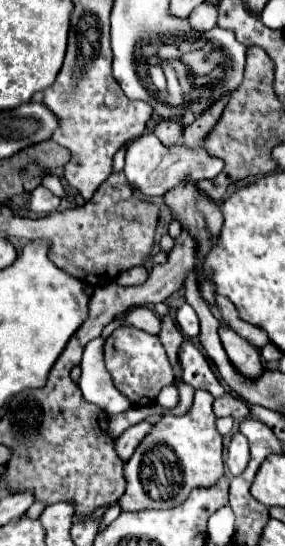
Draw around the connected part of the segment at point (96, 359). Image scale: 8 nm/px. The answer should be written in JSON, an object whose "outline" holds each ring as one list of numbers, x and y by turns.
{"outline":[[95,338,91,340,87,346,85,346,85,352,83,352,83,362,81,362,81,380,79,380,79,388,85,396,87,402,99,406,101,410,105,410,107,414,123,414,127,410,133,408,133,402,129,402,129,398,125,398,111,382,111,376,109,372,105,370,105,364,103,364,103,338]]}

